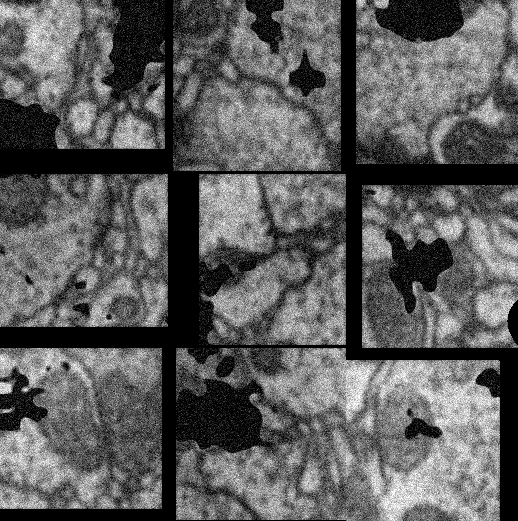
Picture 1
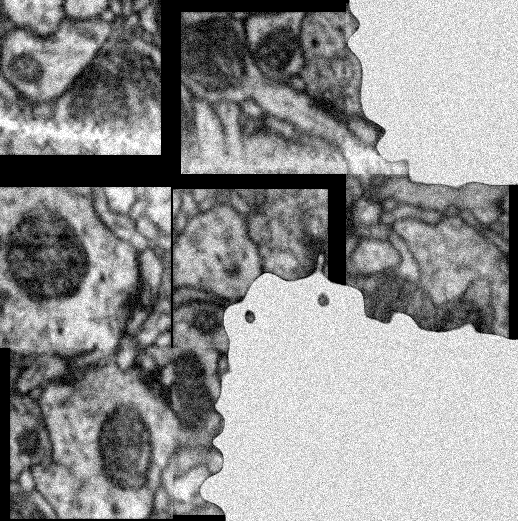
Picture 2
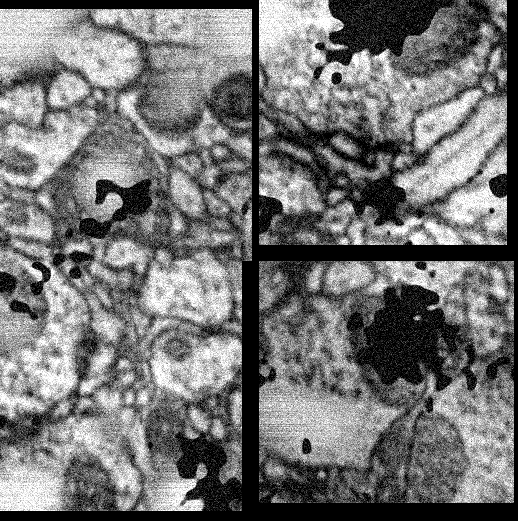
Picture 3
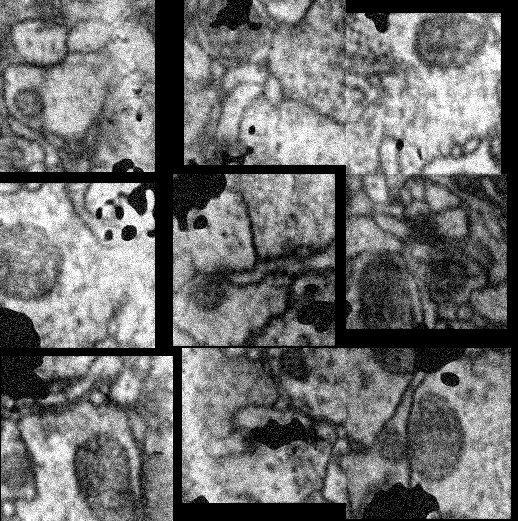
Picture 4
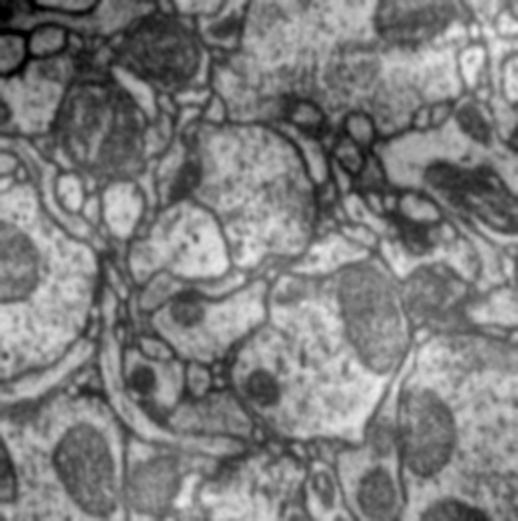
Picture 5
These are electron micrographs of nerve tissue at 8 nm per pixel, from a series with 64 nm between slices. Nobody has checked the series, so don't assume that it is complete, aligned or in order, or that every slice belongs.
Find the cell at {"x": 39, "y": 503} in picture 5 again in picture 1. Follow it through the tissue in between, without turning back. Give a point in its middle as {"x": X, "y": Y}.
{"x": 53, "y": 437}

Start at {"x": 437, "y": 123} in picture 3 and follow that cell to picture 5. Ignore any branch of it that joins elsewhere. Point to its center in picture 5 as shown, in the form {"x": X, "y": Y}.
{"x": 474, "y": 59}

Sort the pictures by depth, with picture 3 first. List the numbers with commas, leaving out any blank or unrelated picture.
3, 2, 5, 4, 1

